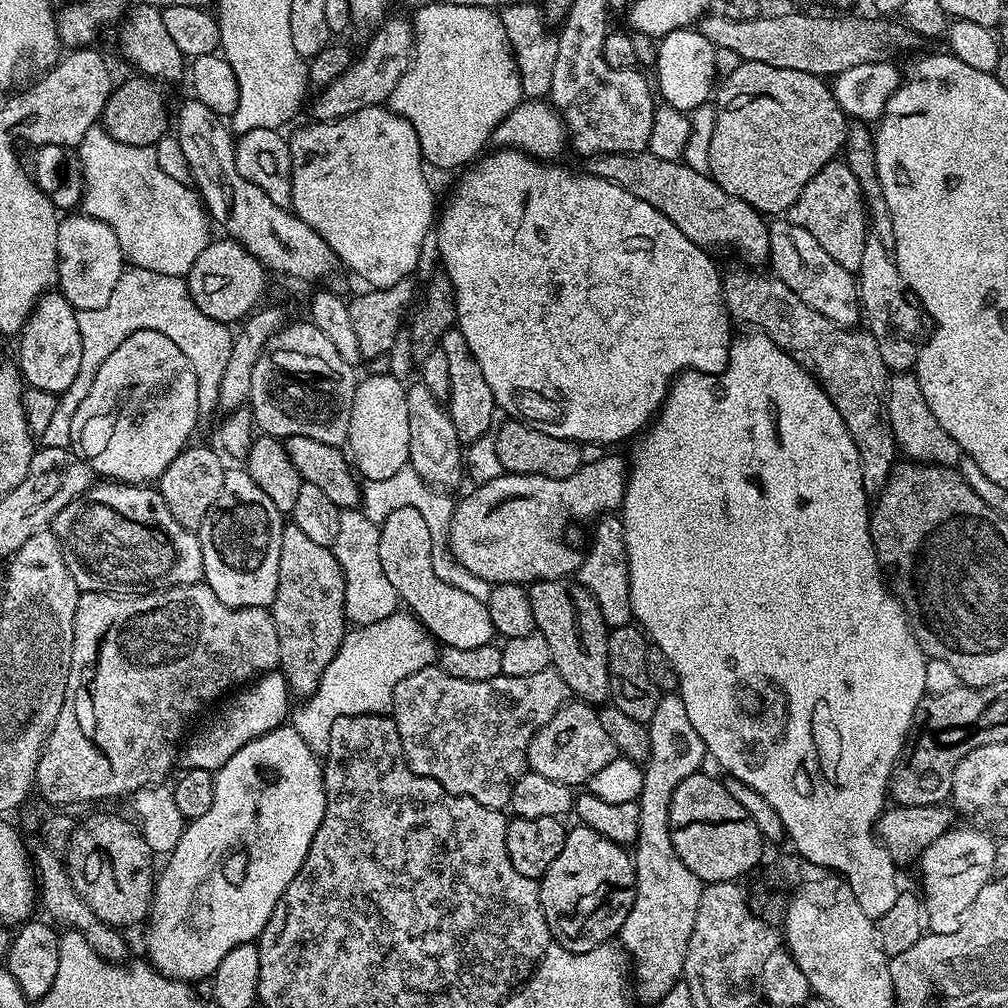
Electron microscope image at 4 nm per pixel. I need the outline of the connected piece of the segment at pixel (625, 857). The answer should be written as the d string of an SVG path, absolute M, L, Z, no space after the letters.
M575 827L565 831L562 854L550 862L550 870L546 870L538 883L542 914L553 941L571 952L585 952L609 943L619 933L622 922L626 922L626 914L630 914L636 897L636 865L625 845L610 842L610 838L598 834L593 828Z

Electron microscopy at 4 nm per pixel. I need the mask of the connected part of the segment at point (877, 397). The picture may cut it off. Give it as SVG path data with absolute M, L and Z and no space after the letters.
M751 267L732 268L723 273L724 281L724 306L733 321L741 320L753 329L765 332L773 342L792 355L799 364L811 372L818 383L824 387L824 392L834 402L838 414L842 414L842 422L846 422L846 430L850 430L850 438L858 446L860 465L862 466L862 486L870 494L878 494L886 486L890 478L892 468L898 463L898 449L896 440L892 437L892 427L888 425L888 413L886 411L886 397L888 395L888 377L890 369L882 362L880 348L872 333L856 328L840 328L830 318L822 318L818 310L806 306L790 286L786 286L771 275L763 276L760 270Z

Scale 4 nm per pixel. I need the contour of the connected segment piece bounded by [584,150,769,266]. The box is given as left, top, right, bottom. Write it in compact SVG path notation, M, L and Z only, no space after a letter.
M648 150L630 155L591 156L585 164L589 175L613 181L636 198L655 206L700 248L732 248L740 252L747 263L756 266L768 260L769 232L765 217L740 198L727 194L707 173L691 170L688 164L680 160L658 158Z

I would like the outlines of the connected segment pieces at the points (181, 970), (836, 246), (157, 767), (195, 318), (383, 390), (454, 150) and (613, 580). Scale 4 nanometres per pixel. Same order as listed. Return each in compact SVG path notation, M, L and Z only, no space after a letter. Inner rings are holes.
M281 726L246 742L230 762L226 762L222 767L217 768L214 782L214 803L210 805L210 810L202 814L202 818L190 820L185 823L182 838L178 838L178 846L167 857L168 865L164 869L159 869L154 880L154 891L152 893L152 907L146 917L148 924L148 956L147 963L151 964L157 972L168 976L172 980L183 980L185 982L197 982L200 979L215 977L218 966L222 966L222 958L230 954L243 944L250 944L259 941L262 930L266 922L270 922L270 914L274 914L274 906L278 906L278 898L294 882L294 874L302 866L306 854L310 850L310 842L314 842L314 834L324 817L324 807L326 806L326 794L324 793L324 769L317 753L306 746L306 742L296 733L296 729L291 726Z
M843 159L830 161L814 174L814 178L810 178L810 182L806 182L806 190L802 190L798 202L788 208L786 219L794 226L802 226L802 230L810 230L810 234L818 238L818 246L822 246L838 266L847 272L859 273L862 250L866 250L870 235L870 213L858 178Z
M203 582L192 584L190 594L182 594L180 586L172 586L172 594L152 590L133 595L136 596L134 598L124 596L127 595L81 593L75 610L72 661L73 671L78 674L80 672L80 680L86 685L70 684L66 688L58 721L44 743L39 762L44 762L46 754L58 754L58 748L66 746L62 740L54 740L58 726L76 724L82 738L98 756L110 764L112 772L116 772L116 784L136 792L139 788L147 788L150 784L159 784L169 779L168 771L175 760L177 763L178 749L185 739L184 727L188 719L203 704L218 699L223 692L231 693L237 686L243 686L253 678L273 671L279 662L279 648L274 618L268 608L230 608L219 601L214 590ZM92 694L100 698L100 710L106 710L106 722L114 722L114 736L122 736L122 746L118 746L122 750L118 756L108 756L108 752L100 748L100 740L96 740L96 704L92 704Z
M131 265L119 276L110 301L99 310L77 312L82 357L76 378L61 394L60 401L44 426L40 442L48 449L67 448L72 443L74 416L94 384L98 366L102 364L130 336L138 330L154 330L165 334L174 346L180 344L180 328L216 328L216 319L202 313L189 294L187 281L176 275L160 274L144 267Z
M388 372L364 377L357 383L350 412L348 452L365 480L388 480L409 465L410 418L405 383Z
M434 2L415 11L412 62L406 74L402 74L398 86L394 86L394 94L390 94L387 107L414 126L425 165L460 169L471 165L485 151L483 148L489 147L495 128L521 101L516 58L499 15L493 9Z
M605 514L595 521L596 541L592 549L586 552L580 565L578 583L598 602L602 618L609 629L621 628L632 624L634 617L630 606L630 578L628 577L628 559L624 551L624 521L619 515Z

